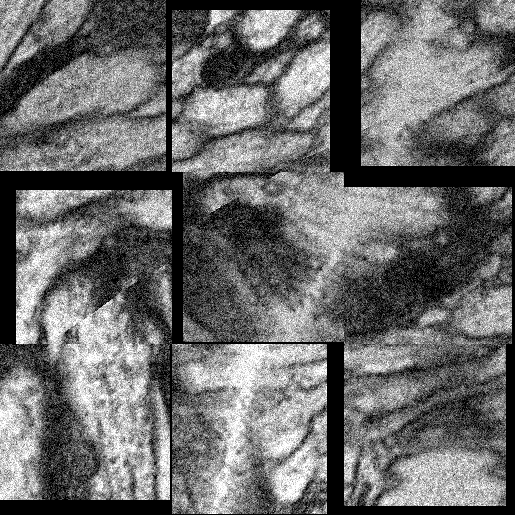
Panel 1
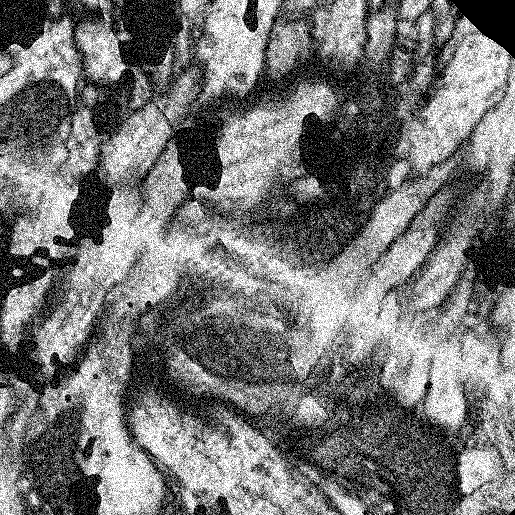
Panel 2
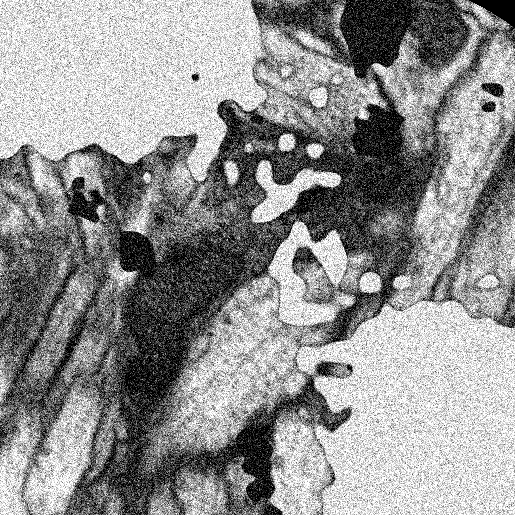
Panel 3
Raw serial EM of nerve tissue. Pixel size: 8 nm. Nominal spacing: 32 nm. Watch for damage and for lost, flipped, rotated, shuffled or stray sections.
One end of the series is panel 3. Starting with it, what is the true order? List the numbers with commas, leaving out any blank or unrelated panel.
3, 1, 2

